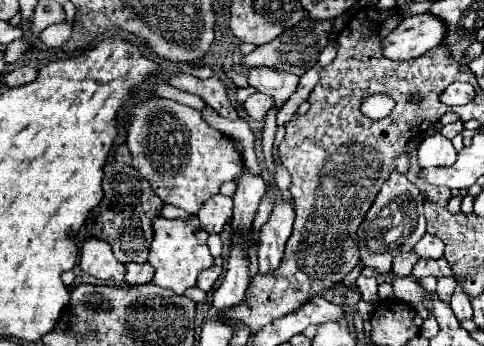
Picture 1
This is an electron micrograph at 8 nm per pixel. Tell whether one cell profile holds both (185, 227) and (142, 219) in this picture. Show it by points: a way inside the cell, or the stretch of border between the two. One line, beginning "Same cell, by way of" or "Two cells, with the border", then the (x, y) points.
Two cells, with the border (147, 263), (147, 257), (149, 256), (149, 249), (154, 235), (152, 224), (154, 218), (161, 216)

